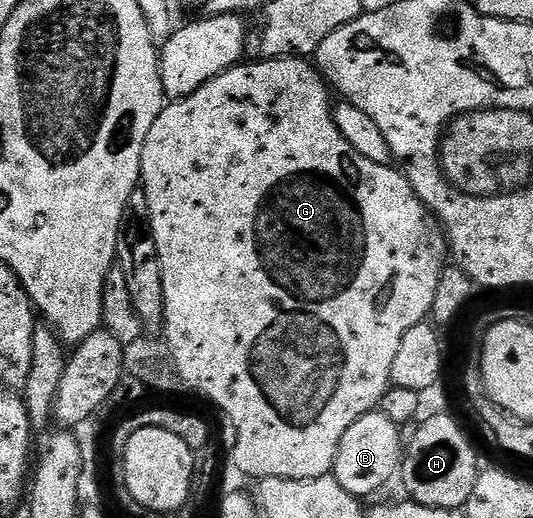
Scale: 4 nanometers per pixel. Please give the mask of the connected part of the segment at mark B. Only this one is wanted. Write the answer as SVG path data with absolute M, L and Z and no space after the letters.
M378 411L366 413L364 417L357 419L357 423L353 423L353 427L349 427L349 431L345 431L345 435L341 439L341 447L337 447L333 475L337 479L337 483L341 487L345 487L345 491L349 491L349 495L366 499L370 493L377 492L394 473L396 476L400 472L404 452L405 442L401 439L399 426L393 423L393 419L385 419L385 415Z

